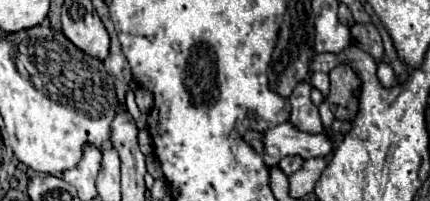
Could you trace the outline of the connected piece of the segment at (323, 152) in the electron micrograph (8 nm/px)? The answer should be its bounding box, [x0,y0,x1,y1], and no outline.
[264,122,334,166]

